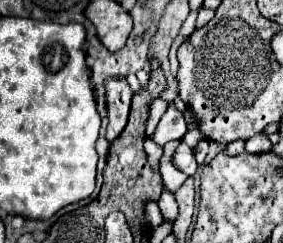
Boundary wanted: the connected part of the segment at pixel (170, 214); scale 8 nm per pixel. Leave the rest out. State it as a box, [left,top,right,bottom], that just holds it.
[158,190,178,220]

